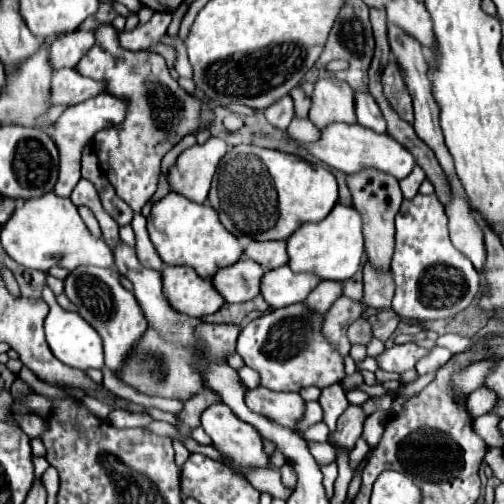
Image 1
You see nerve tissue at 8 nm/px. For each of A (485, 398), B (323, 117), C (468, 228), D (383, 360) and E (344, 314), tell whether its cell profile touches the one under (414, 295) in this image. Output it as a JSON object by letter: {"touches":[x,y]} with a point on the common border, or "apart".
{"A":"apart","B":"apart","C":{"touches":[454,245]},"D":"apart","E":"apart"}

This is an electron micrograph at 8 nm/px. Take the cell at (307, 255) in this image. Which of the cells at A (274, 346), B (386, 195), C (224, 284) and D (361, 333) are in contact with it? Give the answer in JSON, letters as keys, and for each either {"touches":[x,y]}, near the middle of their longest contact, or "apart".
{"A":"apart","B":{"touches":[363,228]},"C":"apart","D":"apart"}

